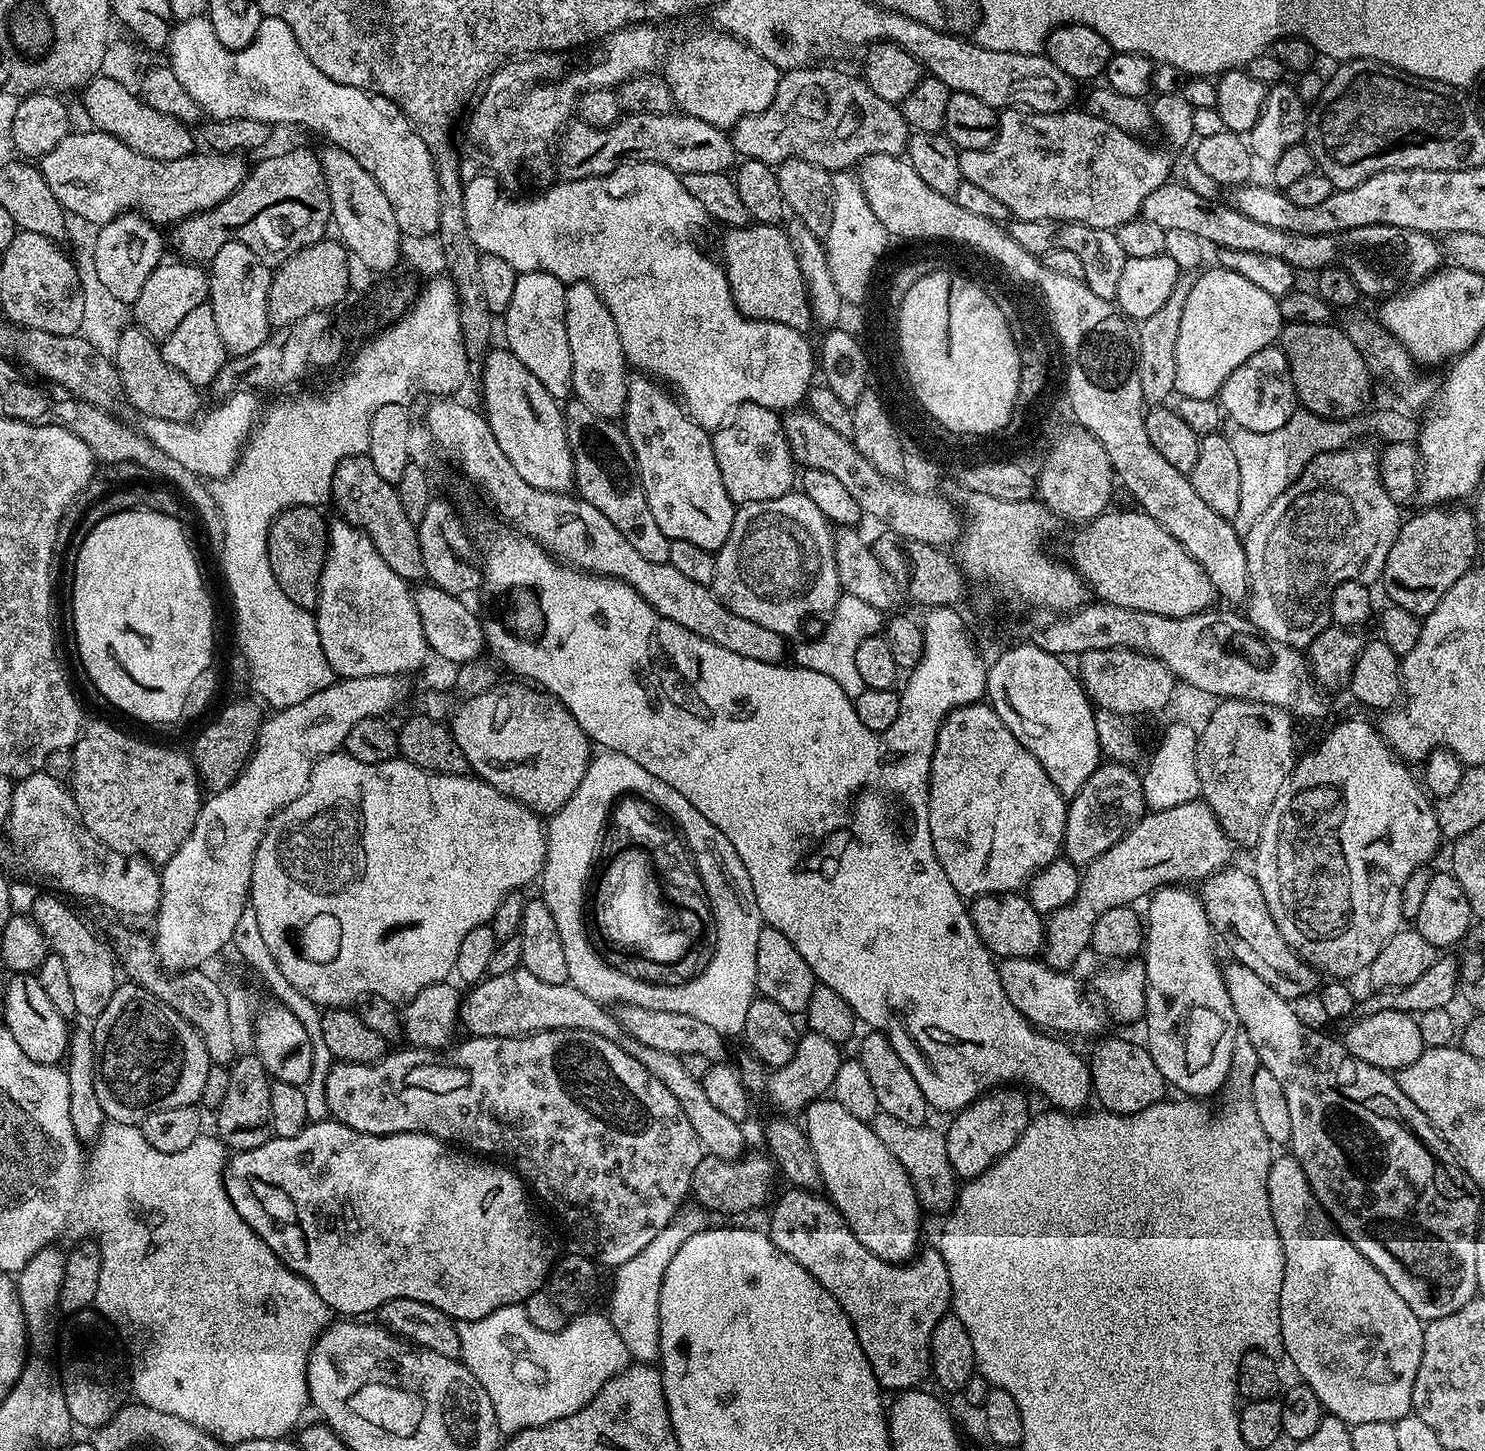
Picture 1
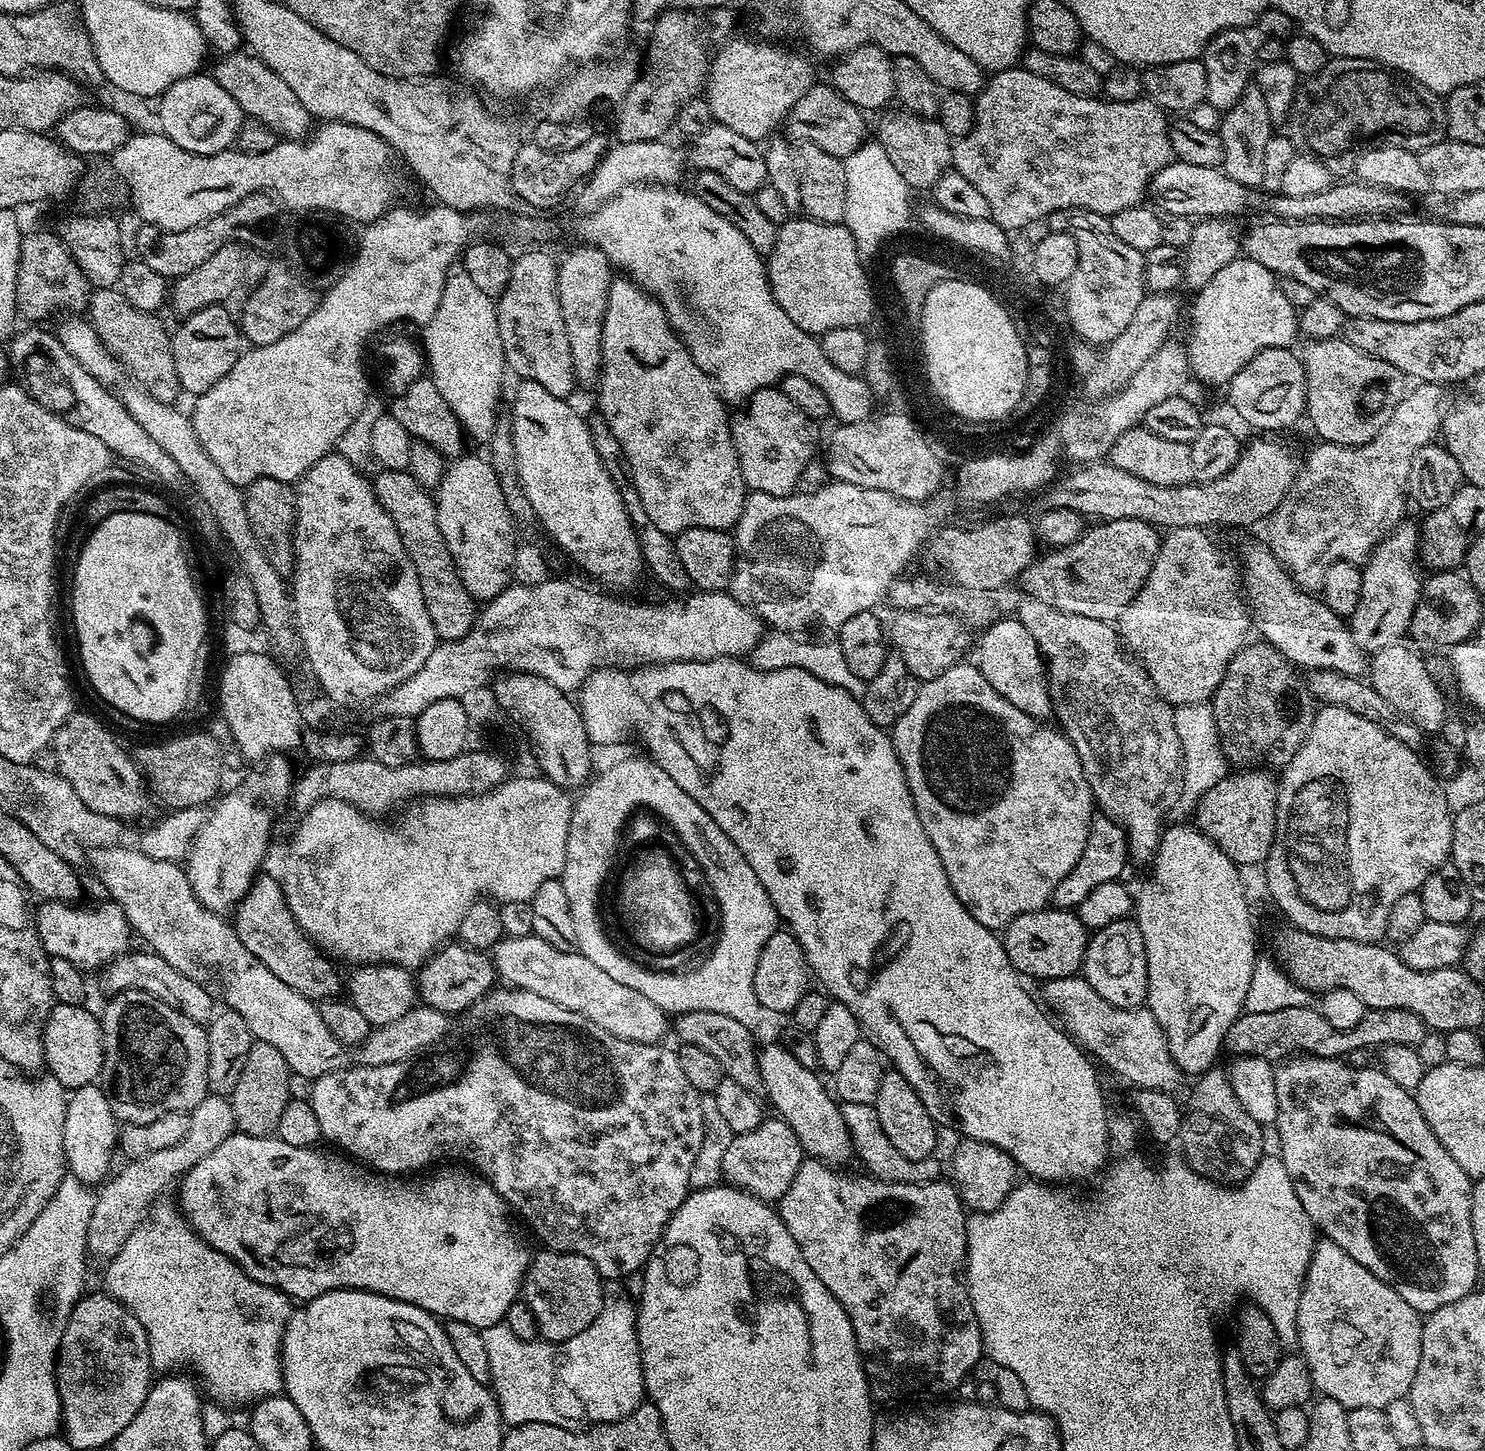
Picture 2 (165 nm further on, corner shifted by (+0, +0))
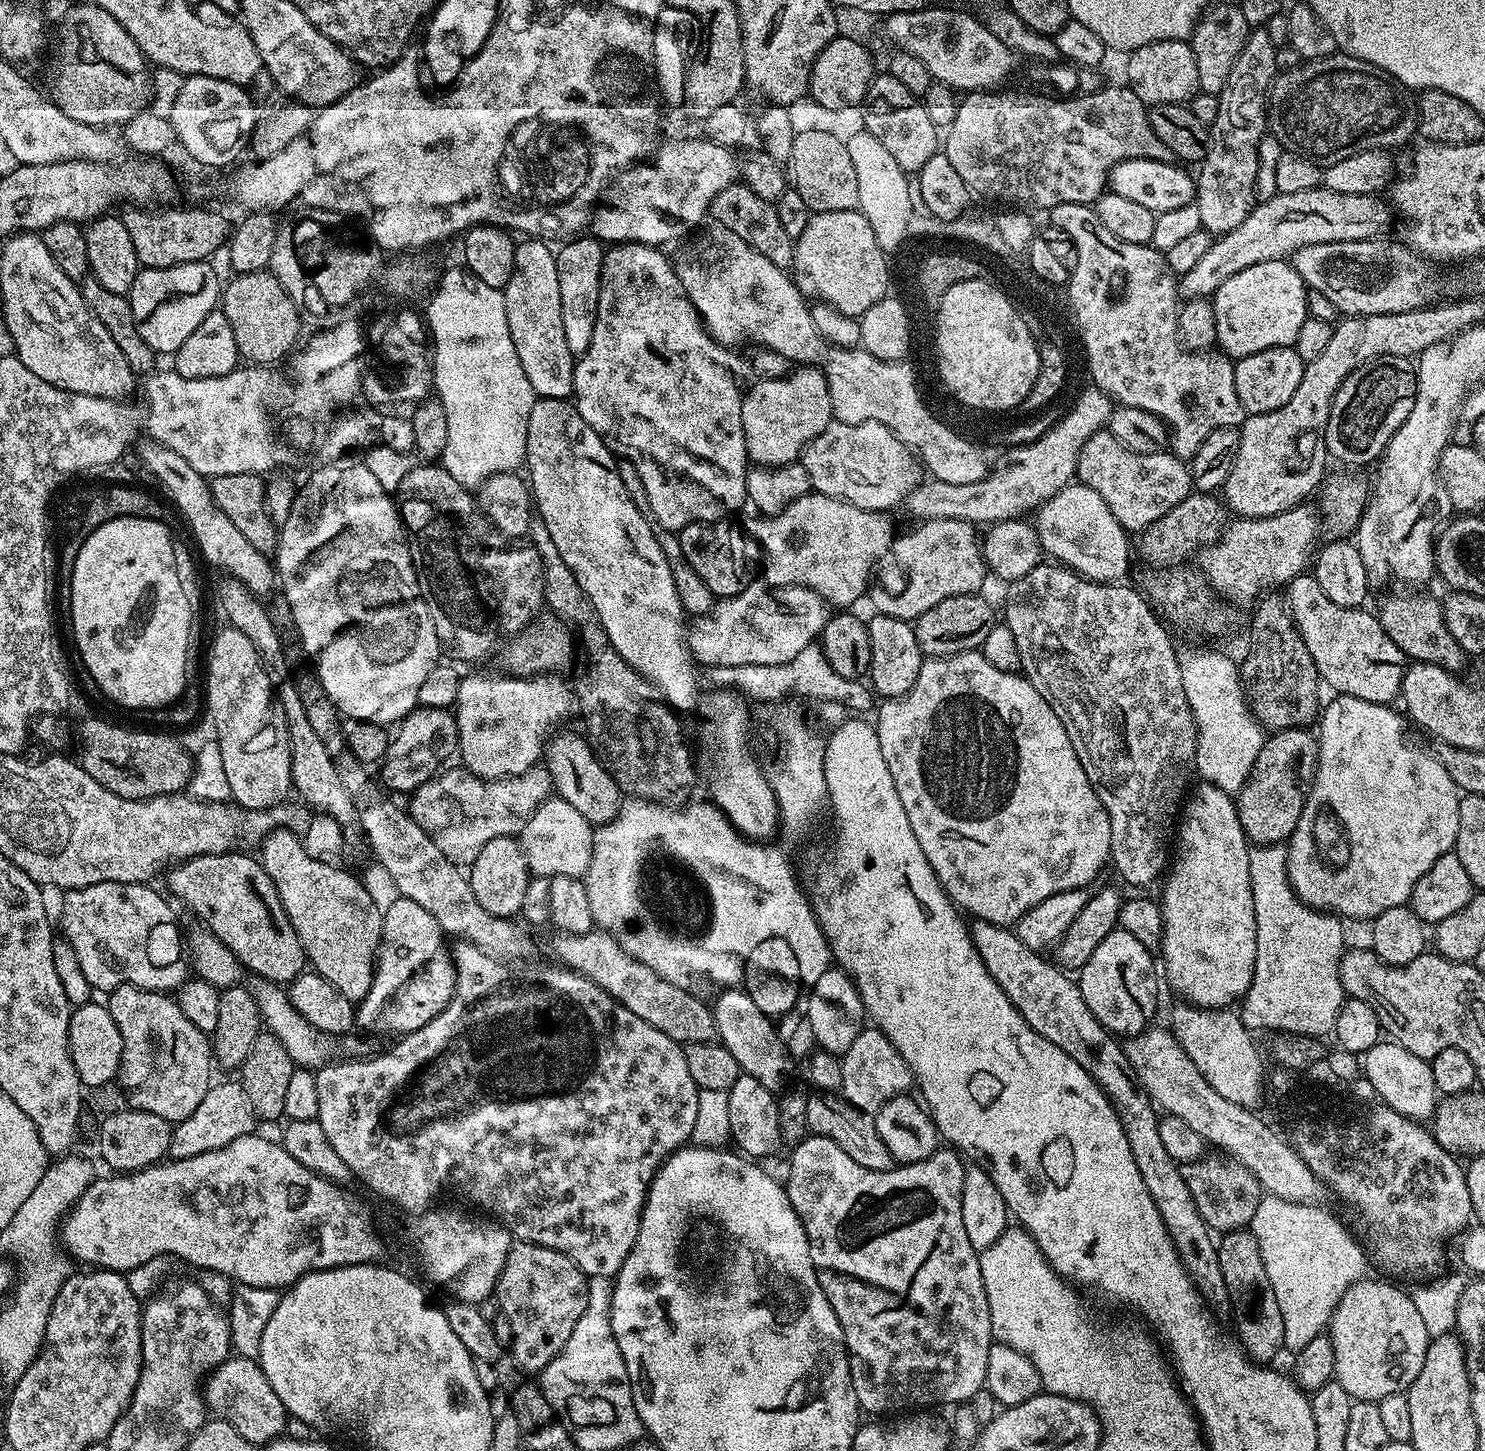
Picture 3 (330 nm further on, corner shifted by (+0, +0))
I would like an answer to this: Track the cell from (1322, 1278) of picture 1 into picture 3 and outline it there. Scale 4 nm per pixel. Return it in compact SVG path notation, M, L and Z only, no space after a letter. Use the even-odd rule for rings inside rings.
M1365 1278L1358 1281L1354 1286L1350 1286L1350 1290L1346 1290L1346 1294L1342 1294L1338 1306L1332 1312L1330 1321L1330 1335L1334 1346L1334 1366L1336 1367L1334 1379L1342 1386L1342 1390L1346 1390L1346 1394L1352 1396L1353 1401L1374 1400L1379 1402L1382 1398L1386 1398L1386 1394L1407 1393L1408 1387L1414 1382L1414 1378L1418 1378L1418 1370L1422 1370L1422 1362L1426 1362L1426 1350L1430 1339L1426 1326L1422 1323L1422 1314L1418 1314L1418 1306L1414 1306L1411 1295L1394 1285L1397 1283L1388 1282L1392 1284L1386 1284L1382 1280L1372 1279Z

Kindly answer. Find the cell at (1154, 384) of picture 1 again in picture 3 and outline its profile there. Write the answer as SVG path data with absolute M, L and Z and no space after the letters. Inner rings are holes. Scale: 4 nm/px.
M1252 30L1248 33L1248 40L1242 46L1242 54L1238 54L1238 62L1230 70L1230 78L1226 78L1226 86L1220 92L1220 105L1218 106L1218 118L1210 126L1212 137L1206 158L1199 161L1200 176L1195 177L1196 198L1195 205L1198 210L1198 218L1203 231L1213 237L1224 236L1234 226L1239 226L1249 216L1258 201L1256 198L1256 179L1258 178L1258 150L1262 138L1269 131L1268 106L1269 89L1272 81L1278 75L1276 66L1276 50L1270 34L1266 30Z

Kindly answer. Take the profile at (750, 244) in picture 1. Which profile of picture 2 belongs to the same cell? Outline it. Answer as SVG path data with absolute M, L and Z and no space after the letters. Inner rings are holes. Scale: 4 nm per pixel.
M790 218L776 229L774 250L767 253L766 267L778 306L786 310L790 322L811 336L819 338L839 328L864 328L877 311L843 224Z

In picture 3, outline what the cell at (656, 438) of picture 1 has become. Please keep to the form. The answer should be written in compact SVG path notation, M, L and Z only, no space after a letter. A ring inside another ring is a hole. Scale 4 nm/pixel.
M614 244L605 251L604 260L600 264L600 293L598 294L598 314L594 322L594 338L590 338L590 346L576 360L572 396L578 414L604 440L604 444L620 460L629 460L638 470L638 478L642 478L642 486L646 486L646 498L650 502L650 510L654 510L656 524L671 532L679 534L691 524L709 524L715 520L731 517L732 512L739 510L748 500L746 482L750 471L750 461L746 450L746 434L742 430L742 388L736 385L736 376L732 373L732 356L729 349L717 342L704 329L704 321L694 302L684 292L682 282L676 273L676 265L671 259L663 256L659 247L651 244Z

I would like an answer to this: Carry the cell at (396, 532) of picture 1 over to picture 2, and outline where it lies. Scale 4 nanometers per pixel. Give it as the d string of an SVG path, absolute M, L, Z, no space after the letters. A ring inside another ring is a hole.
M385 468L377 473L372 480L372 488L380 505L390 514L402 538L402 546L412 560L437 637L441 641L462 639L478 619L478 604L460 585L456 564L438 530L438 510L433 493L423 488L407 470L399 472Z

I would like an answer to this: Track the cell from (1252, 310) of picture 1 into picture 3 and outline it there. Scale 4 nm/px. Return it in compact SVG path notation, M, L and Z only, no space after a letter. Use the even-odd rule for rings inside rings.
M1287 259L1258 262L1254 266L1246 266L1246 270L1238 270L1234 278L1226 278L1222 286L1218 286L1215 296L1211 297L1214 318L1216 319L1216 344L1225 356L1239 358L1258 354L1258 350L1267 348L1291 348L1298 338L1298 330L1302 330L1302 322L1308 319L1309 287L1304 279L1294 270Z

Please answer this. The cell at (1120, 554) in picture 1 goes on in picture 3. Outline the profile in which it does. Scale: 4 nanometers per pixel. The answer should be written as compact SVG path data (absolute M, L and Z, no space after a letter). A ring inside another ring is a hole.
M942 518L926 520L915 527L913 532L893 539L886 562L879 565L878 575L871 585L872 604L881 616L915 622L930 610L930 606L938 606L938 602L946 598L979 593L984 584L986 565L977 525L965 520Z

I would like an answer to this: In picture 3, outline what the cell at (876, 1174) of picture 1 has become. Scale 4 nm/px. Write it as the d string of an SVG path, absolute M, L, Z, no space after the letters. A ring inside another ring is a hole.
M739 987L736 988L722 993L716 1004L711 1005L719 1043L734 1054L743 1075L758 1078L758 1082L762 1082L762 1086L774 1094L783 1093L789 1087L788 1079L792 1076L789 1045L777 1034L773 1017L762 1014L762 1010L754 1006L754 998L750 998Z

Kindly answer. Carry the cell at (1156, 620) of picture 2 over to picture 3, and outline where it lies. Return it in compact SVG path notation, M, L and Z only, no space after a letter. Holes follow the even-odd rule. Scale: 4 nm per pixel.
M1303 502L1270 517L1233 519L1220 539L1198 553L1199 571L1208 577L1212 591L1229 605L1251 605L1265 590L1275 589L1275 584L1287 586L1295 576L1301 575L1313 559L1316 539L1322 536L1321 517L1310 505Z

